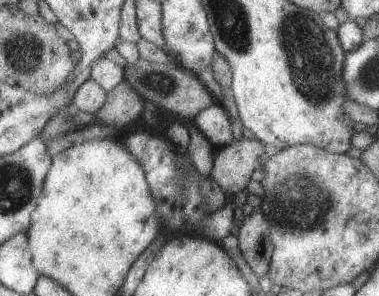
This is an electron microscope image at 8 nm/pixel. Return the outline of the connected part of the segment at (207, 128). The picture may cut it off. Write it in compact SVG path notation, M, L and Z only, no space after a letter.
M214 102L197 113L197 116L193 118L193 124L218 149L233 141L230 119L226 109Z

